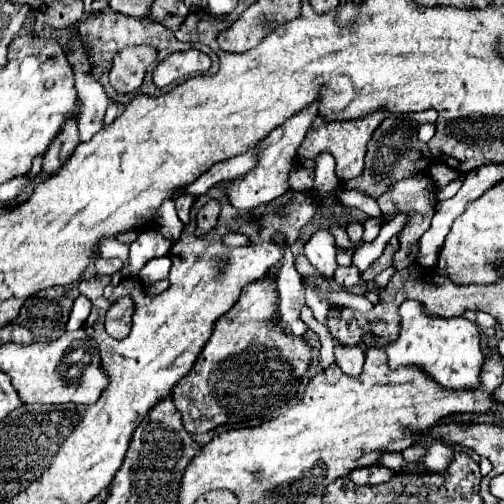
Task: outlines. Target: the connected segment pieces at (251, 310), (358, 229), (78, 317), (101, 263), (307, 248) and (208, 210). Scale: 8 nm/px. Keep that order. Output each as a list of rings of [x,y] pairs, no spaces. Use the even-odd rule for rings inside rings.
[[[270,275],[246,285],[232,309],[214,323],[212,335],[192,371],[172,389],[174,405],[182,413],[188,433],[206,433],[218,425],[260,425],[266,421],[266,413],[280,409],[296,397],[300,379],[312,359],[312,349],[306,339],[274,329],[270,325],[274,313],[278,313],[278,293]]]
[[[352,219],[348,225],[346,225],[346,231],[348,231],[348,237],[356,243],[356,247],[362,245],[362,223],[358,219]]]
[[[78,297],[74,301],[74,307],[72,307],[72,313],[70,313],[70,321],[66,325],[68,331],[76,331],[84,325],[84,321],[88,319],[90,315],[90,301],[86,297]]]
[[[96,259],[96,273],[98,275],[112,275],[122,269],[120,259]]]
[[[320,229],[312,233],[312,237],[304,243],[304,255],[320,275],[328,279],[334,275],[338,265],[336,265],[336,245],[330,231]]]
[[[208,201],[200,211],[198,211],[198,225],[196,225],[196,235],[206,235],[218,219],[220,213],[220,203],[218,201]]]

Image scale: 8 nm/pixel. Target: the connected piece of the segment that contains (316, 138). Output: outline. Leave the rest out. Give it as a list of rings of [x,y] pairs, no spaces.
[[[372,113],[370,117],[364,117],[364,121],[338,121],[338,123],[328,123],[322,119],[316,119],[312,123],[312,129],[306,133],[302,145],[298,147],[298,155],[296,155],[296,163],[300,167],[306,169],[314,169],[316,163],[314,159],[320,153],[330,153],[336,159],[336,177],[340,181],[350,181],[354,177],[358,177],[364,169],[364,155],[366,155],[366,143],[370,141],[372,133],[376,131],[376,127],[384,121],[386,113]]]

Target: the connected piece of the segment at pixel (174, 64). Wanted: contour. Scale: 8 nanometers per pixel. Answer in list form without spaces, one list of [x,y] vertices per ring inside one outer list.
[[[198,50],[178,52],[160,61],[160,65],[156,65],[156,69],[152,71],[152,81],[156,87],[166,87],[170,81],[204,75],[210,65],[210,57]]]

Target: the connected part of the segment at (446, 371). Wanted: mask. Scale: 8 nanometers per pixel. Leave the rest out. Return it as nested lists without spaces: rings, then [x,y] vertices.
[[[404,301],[400,305],[402,331],[400,337],[386,345],[390,367],[414,365],[420,367],[428,377],[446,389],[476,389],[484,355],[480,351],[480,333],[466,317],[430,317],[422,313],[418,301]]]

